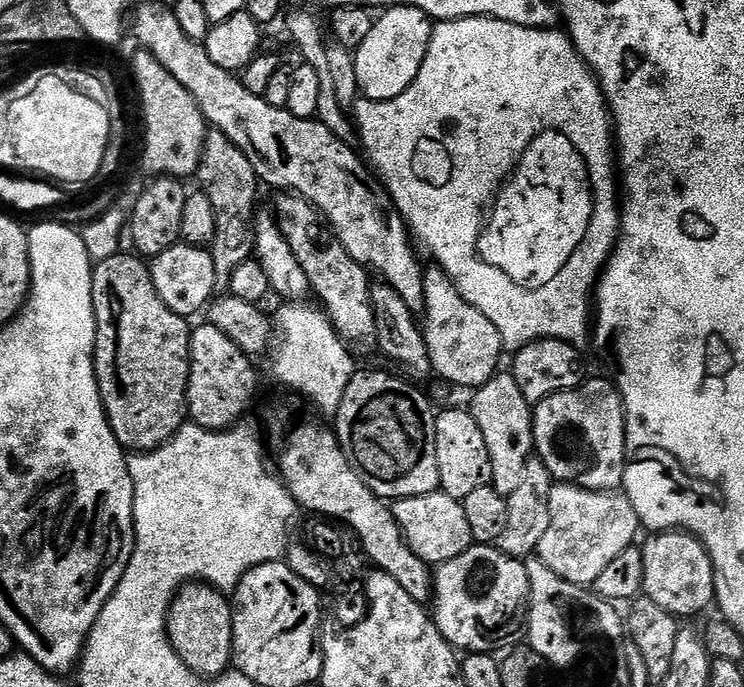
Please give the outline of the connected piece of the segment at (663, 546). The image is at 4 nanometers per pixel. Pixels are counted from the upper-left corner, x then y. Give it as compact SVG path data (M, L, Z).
M660 530L642 544L642 592L671 616L696 616L716 599L716 570L704 543L690 532Z

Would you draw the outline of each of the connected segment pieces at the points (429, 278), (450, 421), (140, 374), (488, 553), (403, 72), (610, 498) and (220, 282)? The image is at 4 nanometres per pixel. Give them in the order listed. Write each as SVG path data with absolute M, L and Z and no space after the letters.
M436 266L429 267L424 273L422 315L424 315L424 320L422 316L424 342L428 347L433 373L437 377L440 375L442 379L449 380L450 383L457 384L460 388L475 390L482 387L486 382L490 382L492 376L497 375L499 368L496 367L500 364L500 352L505 351L498 330L490 322L490 318L486 318L486 314L474 310L474 306L470 306L470 302L466 302L466 298L460 296L459 292L456 291L456 287Z
M467 407L448 408L445 412L442 410L436 412L434 446L438 458L439 491L462 502L466 498L466 494L491 485L490 450L486 450L486 438Z
M117 252L93 267L92 301L96 315L96 381L104 412L125 450L136 454L152 452L186 423L192 328L185 317L174 314L158 298L158 290L152 285L151 267L136 254Z
M473 543L458 558L450 558L450 562L435 569L430 615L442 638L453 648L464 654L492 654L497 651L495 648L511 645L511 640L525 631L529 594L530 578L524 560L507 556L491 544Z
M390 8L373 23L370 34L354 50L360 96L365 100L398 98L418 78L434 27L433 21L417 8Z
M557 483L550 494L550 526L546 526L538 558L550 566L558 578L566 578L571 584L591 586L622 550L637 543L636 531L641 528L638 514L623 491L591 492L573 484Z
M215 130L204 133L204 145L202 146L202 158L196 168L195 179L200 180L199 191L210 198L214 205L216 215L216 233L210 245L210 251L214 258L214 274L216 275L217 289L227 289L230 278L242 262L253 259L256 248L256 236L254 233L254 215L258 210L256 205L256 188L258 181L254 166L250 166L250 158L226 138L226 134Z

